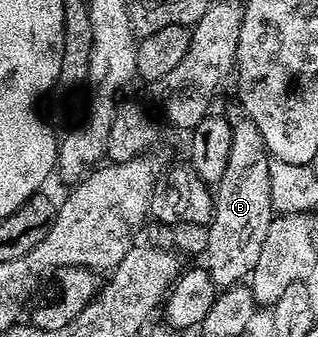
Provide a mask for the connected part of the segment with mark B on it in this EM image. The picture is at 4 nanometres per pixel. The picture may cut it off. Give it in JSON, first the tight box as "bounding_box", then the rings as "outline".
{"bounding_box":[204,115,276,291],"outline":[[[238,115],[230,121],[232,129],[232,147],[228,151],[228,167],[224,167],[224,175],[218,180],[214,195],[214,213],[210,216],[208,226],[208,247],[204,254],[204,268],[212,279],[215,290],[221,291],[241,285],[249,278],[251,271],[260,260],[260,247],[268,236],[268,227],[273,223],[276,212],[273,207],[271,188],[269,187],[269,163],[271,158],[266,152],[266,144],[252,119]]]}

